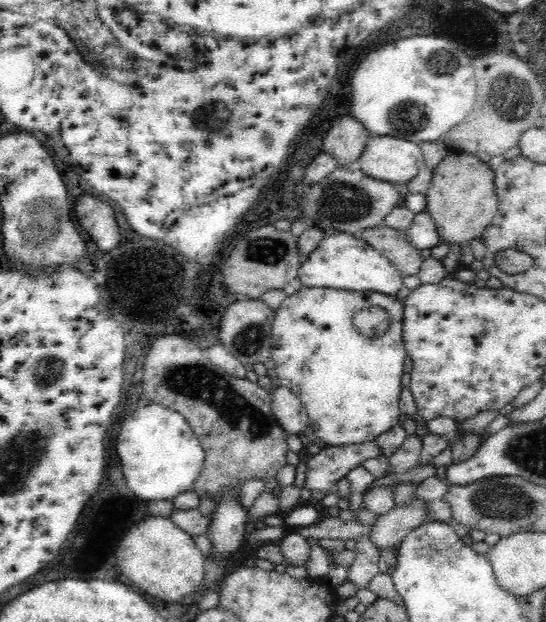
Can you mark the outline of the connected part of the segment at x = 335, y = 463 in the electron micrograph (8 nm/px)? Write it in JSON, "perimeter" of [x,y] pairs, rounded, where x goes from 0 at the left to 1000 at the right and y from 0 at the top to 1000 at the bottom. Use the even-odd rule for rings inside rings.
{"perimeter":[[[685,709],[637,717],[603,717],[560,741],[559,781],[571,788],[604,791],[637,756],[659,749],[674,736],[692,736],[696,720]]]}

